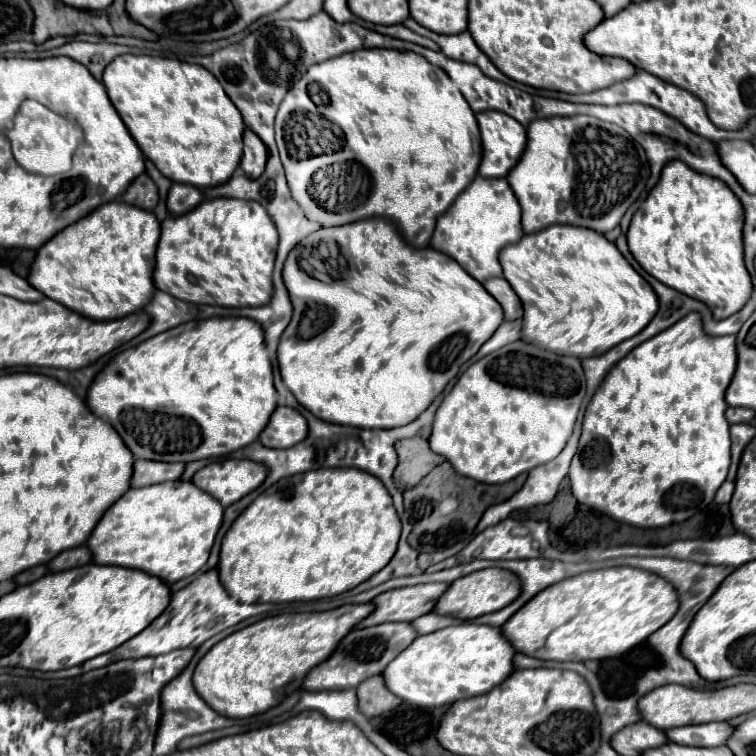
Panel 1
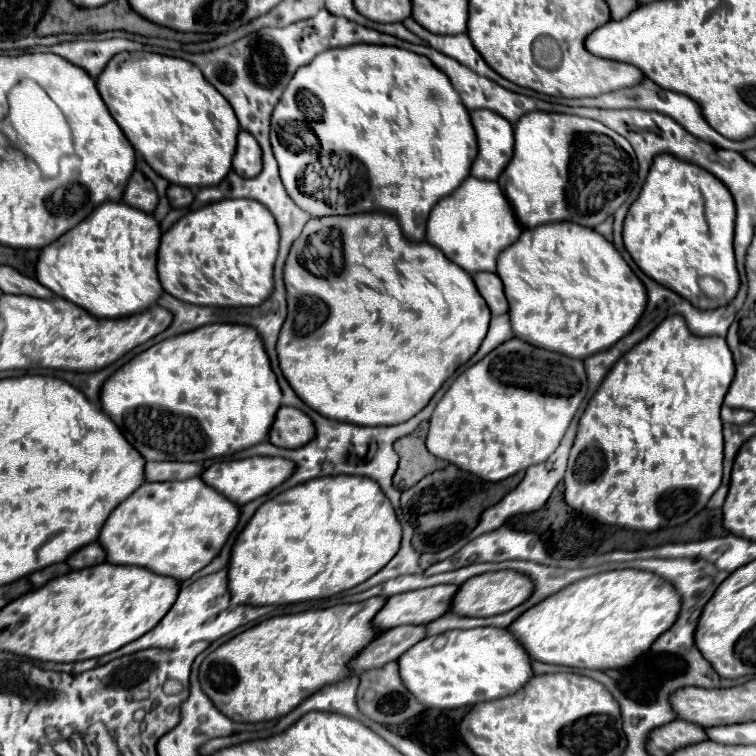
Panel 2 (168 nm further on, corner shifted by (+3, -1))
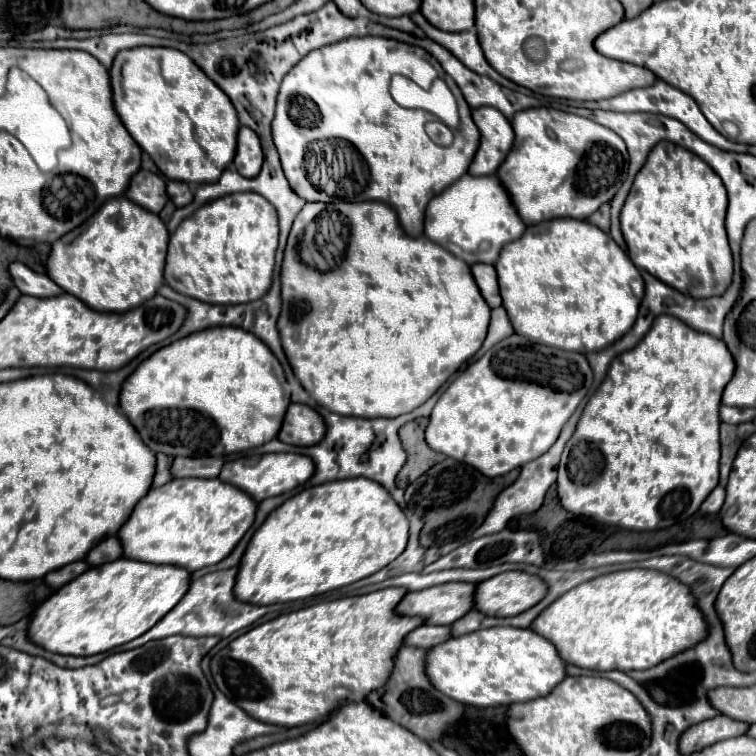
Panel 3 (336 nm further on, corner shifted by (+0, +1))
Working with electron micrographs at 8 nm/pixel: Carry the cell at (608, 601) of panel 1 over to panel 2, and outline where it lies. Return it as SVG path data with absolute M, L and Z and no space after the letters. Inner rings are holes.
M612 570L612 572L600 572L600 574L594 574L590 578L584 578L584 580L578 580L578 582L572 582L570 586L562 588L560 592L544 598L540 604L532 606L530 610L524 612L524 616L518 616L510 626L508 630L516 636L516 640L524 646L524 650L528 652L528 656L532 660L538 660L538 662L546 662L546 664L562 664L562 666L570 666L570 668L592 668L592 670L606 670L606 668L622 668L622 666L628 666L632 664L640 654L648 652L650 644L662 634L668 630L668 626L676 620L680 612L680 596L678 592L672 588L670 582L666 582L664 578L652 574L652 572L646 572L646 570Z

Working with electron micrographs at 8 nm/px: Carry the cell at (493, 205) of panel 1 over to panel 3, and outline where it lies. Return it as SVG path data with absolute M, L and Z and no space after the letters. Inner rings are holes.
M463 174L463 178L459 178L459 182L453 182L447 190L443 190L443 194L437 194L435 198L431 198L425 210L425 236L437 242L439 246L443 246L445 250L449 250L451 254L455 254L457 258L463 258L467 264L477 264L477 262L493 264L503 244L519 238L523 230L525 230L525 224L521 222L515 206L511 206L511 198L507 190L503 190L503 184L499 182L495 174L491 176Z

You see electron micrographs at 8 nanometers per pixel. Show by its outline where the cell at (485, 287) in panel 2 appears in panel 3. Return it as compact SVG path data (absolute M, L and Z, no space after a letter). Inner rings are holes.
M473 264L471 272L473 272L473 278L475 278L485 302L491 308L501 306L501 294L499 294L499 286L497 286L495 268L491 264Z

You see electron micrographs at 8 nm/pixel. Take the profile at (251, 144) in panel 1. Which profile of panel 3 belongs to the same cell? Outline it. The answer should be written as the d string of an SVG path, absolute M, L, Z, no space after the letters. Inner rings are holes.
M247 126L239 128L237 154L235 154L233 162L237 166L237 172L241 176L245 176L245 178L257 176L261 166L263 166L263 150L261 150L259 136L251 128L247 128Z

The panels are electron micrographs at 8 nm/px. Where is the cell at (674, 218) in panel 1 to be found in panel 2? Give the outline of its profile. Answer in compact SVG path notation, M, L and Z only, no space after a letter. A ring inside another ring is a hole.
M660 154L624 220L624 246L646 276L684 296L696 308L714 310L730 304L740 288L734 258L734 218L734 198L716 176L676 160L672 154ZM704 276L724 284L722 298L708 298L702 292L698 282Z

